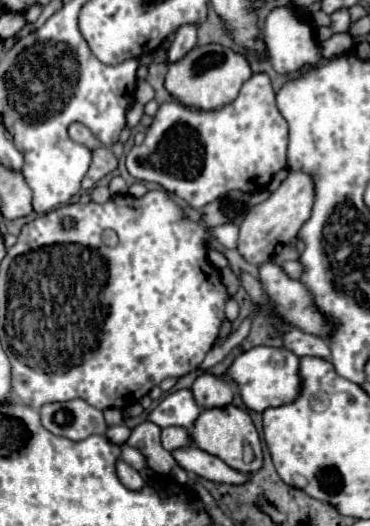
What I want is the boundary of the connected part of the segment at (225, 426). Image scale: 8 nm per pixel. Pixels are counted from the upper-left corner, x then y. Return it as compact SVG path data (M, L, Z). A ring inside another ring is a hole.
M228 405L224 409L206 409L206 411L202 411L202 415L194 423L194 429L190 431L190 437L200 449L208 451L210 455L220 457L224 463L228 463L230 467L234 467L238 471L254 473L262 467L262 445L260 445L258 431L256 431L250 415L246 411L234 407L234 405ZM246 443L250 443L254 453L256 453L256 461L250 463L250 465L244 463L244 459L242 459L242 449L244 449Z

